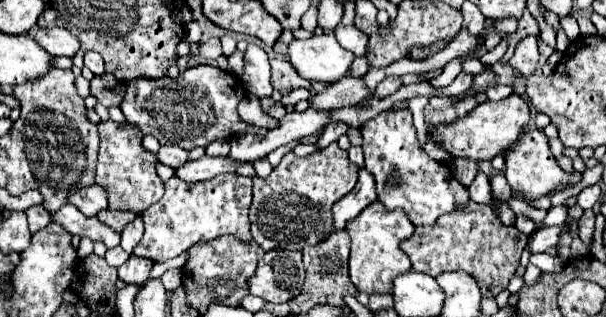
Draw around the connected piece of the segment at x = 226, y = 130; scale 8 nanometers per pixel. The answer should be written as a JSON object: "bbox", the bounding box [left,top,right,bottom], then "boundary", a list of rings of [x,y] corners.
{"bbox":[121,64,268,150],"boundary":[[[199,64],[187,68],[177,78],[139,78],[127,82],[127,92],[121,102],[121,110],[129,124],[139,126],[145,134],[155,136],[161,144],[175,144],[185,150],[197,146],[209,146],[213,140],[227,140],[239,132],[265,136],[268,131],[241,120],[237,104],[245,98],[247,90],[233,74],[211,66]]]}

